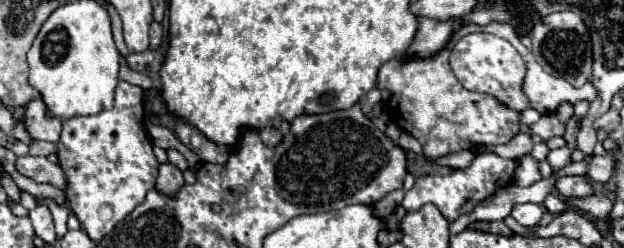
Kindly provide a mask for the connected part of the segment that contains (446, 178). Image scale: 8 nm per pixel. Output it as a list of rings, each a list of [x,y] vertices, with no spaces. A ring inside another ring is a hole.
[[[477,153],[473,163],[467,169],[455,169],[449,175],[423,175],[415,179],[415,185],[411,191],[405,193],[401,207],[405,207],[407,213],[419,211],[425,203],[433,203],[443,217],[453,223],[457,217],[471,213],[481,201],[491,197],[499,187],[509,185],[513,179],[513,173],[517,169],[517,161],[503,159],[495,153]]]

